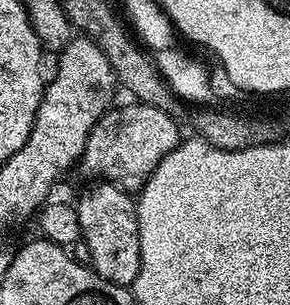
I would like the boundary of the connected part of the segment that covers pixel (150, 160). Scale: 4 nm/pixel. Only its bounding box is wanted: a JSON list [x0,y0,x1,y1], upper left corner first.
[79,104,183,192]

